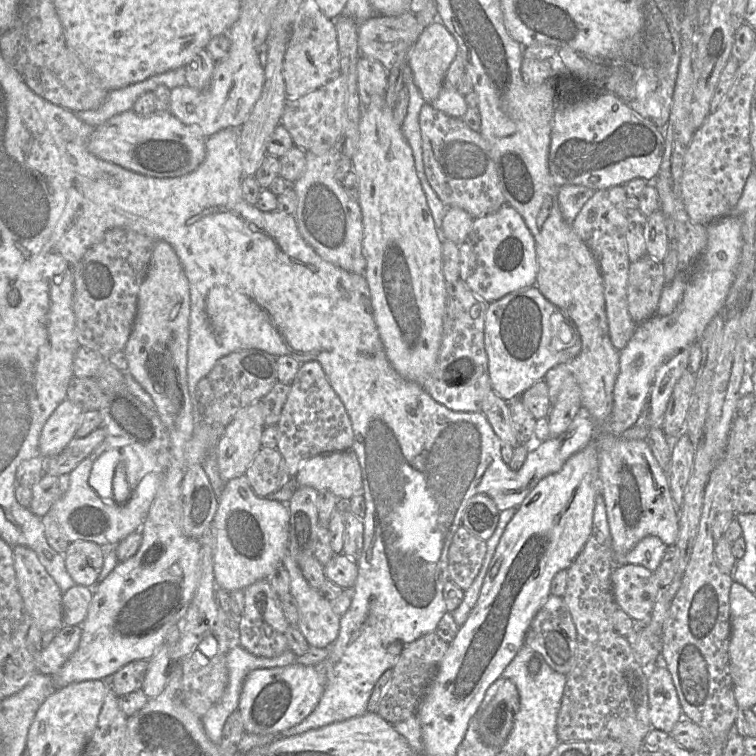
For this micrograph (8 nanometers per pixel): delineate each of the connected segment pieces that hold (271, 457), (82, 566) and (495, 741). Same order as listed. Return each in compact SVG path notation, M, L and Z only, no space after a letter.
M261 448L245 474L251 488L260 497L271 496L291 479L285 461L276 448Z
M90 541L71 542L63 554L68 574L76 585L94 584L103 566L103 548Z
M505 679L496 695L477 716L478 733L481 741L490 747L502 746L512 731L519 710L520 698L516 685Z

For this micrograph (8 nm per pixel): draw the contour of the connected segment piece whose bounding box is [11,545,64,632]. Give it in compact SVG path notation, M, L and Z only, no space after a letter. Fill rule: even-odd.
M22 545L11 547L13 548L14 568L18 590L23 599L26 610L34 619L41 632L60 629L64 624L62 621L63 593L59 586L47 573L34 550Z

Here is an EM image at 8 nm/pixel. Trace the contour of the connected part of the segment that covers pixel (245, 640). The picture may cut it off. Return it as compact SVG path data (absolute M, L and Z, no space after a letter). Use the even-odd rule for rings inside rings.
M262 579L244 590L244 610L239 617L238 644L255 656L273 658L289 649L288 628L279 595L272 588L269 580Z

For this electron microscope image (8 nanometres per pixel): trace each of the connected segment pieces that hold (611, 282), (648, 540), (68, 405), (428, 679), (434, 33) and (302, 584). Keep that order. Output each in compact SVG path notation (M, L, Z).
M623 185L597 190L585 203L571 223L579 238L594 255L603 279L605 312L612 345L621 351L633 335L637 323L631 318L627 303L627 285L630 260L626 250L627 217Z
M654 535L641 539L629 552L616 556L613 551L614 565L636 564L655 571L667 548L662 540Z
M63 400L43 426L39 439L39 454L52 457L59 454L75 437L84 409L70 401Z
M435 632L428 633L405 645L393 669L385 671L375 684L367 712L376 711L392 725L417 716L448 647L449 643L442 640Z
M439 20L424 28L408 52L407 64L426 103L433 102L444 86L444 77L459 52L455 37Z
M289 551L283 558L283 565L290 575L290 593L298 604L299 630L310 646L330 647L340 633L341 616L334 611L331 601L309 585Z

